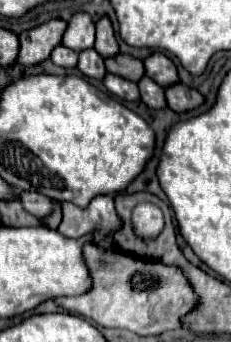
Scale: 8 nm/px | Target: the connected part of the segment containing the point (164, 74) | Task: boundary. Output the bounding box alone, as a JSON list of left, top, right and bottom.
[145,54,179,88]

